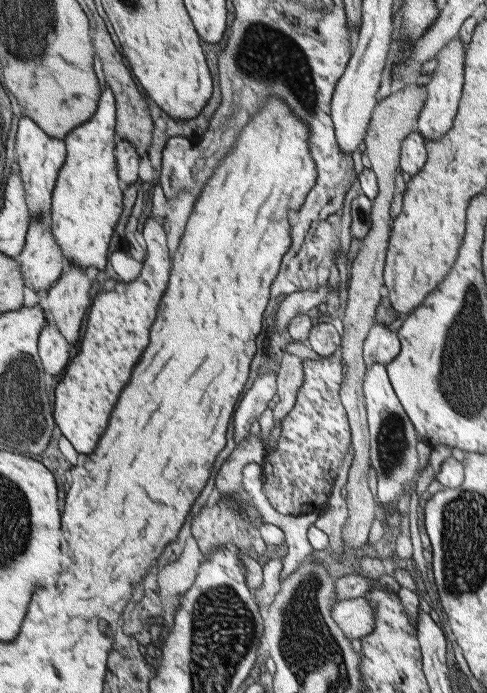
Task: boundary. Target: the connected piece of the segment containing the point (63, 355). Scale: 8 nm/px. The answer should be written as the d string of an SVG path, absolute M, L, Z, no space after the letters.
M52 318L40 338L40 356L44 360L46 370L52 374L64 372L72 360L70 342Z

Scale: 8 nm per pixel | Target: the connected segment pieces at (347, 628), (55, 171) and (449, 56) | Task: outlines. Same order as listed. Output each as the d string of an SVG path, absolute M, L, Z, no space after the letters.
M365 597L336 602L334 619L352 640L364 638L375 627L374 613Z
M24 118L20 124L19 158L17 169L23 172L26 190L29 190L28 202L34 219L53 218L53 198L59 184L60 173L63 172L69 157L66 139L56 138L47 133L42 125L32 118Z
M453 38L437 55L434 59L439 62L436 70L430 74L430 81L424 85L427 88L428 98L423 106L422 113L418 115L416 130L427 140L439 140L444 136L454 124L456 113L460 99L462 98L462 84L465 78L462 78L462 68L465 67L464 62L464 49L465 45L459 39Z

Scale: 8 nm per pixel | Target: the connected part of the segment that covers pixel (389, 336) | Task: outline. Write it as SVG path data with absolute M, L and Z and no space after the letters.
M374 324L364 345L362 346L365 366L371 364L390 364L400 353L400 340L397 334L391 332L386 326Z

